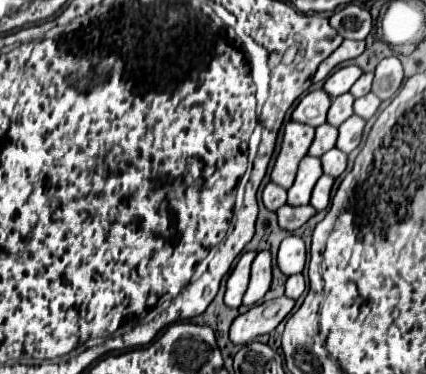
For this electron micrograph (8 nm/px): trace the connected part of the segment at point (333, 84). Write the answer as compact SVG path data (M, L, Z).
M355 64L343 66L343 68L339 68L337 72L333 72L333 74L325 80L323 90L325 90L331 98L335 98L335 96L339 96L339 94L345 94L345 92L349 92L349 88L355 84L355 80L357 80L361 74L363 74L361 68L355 66Z

